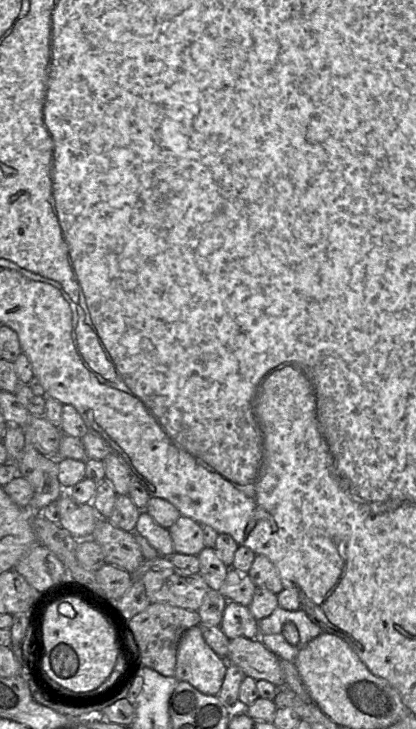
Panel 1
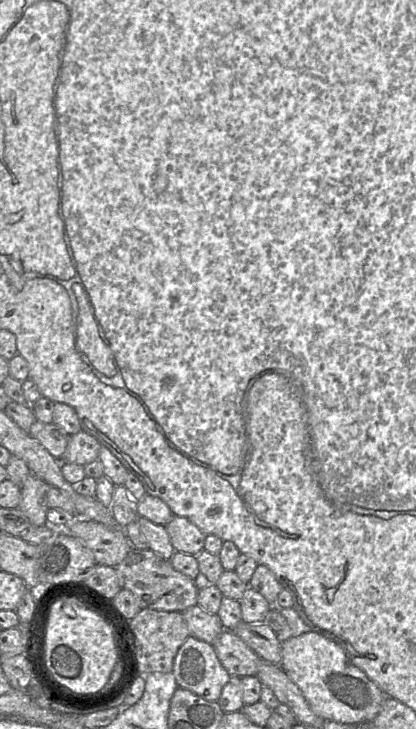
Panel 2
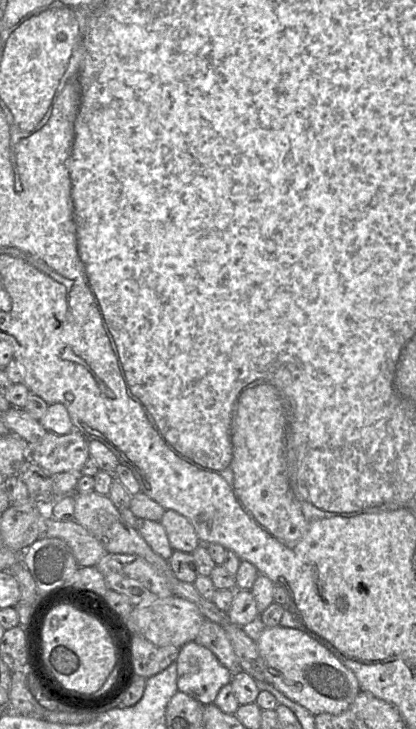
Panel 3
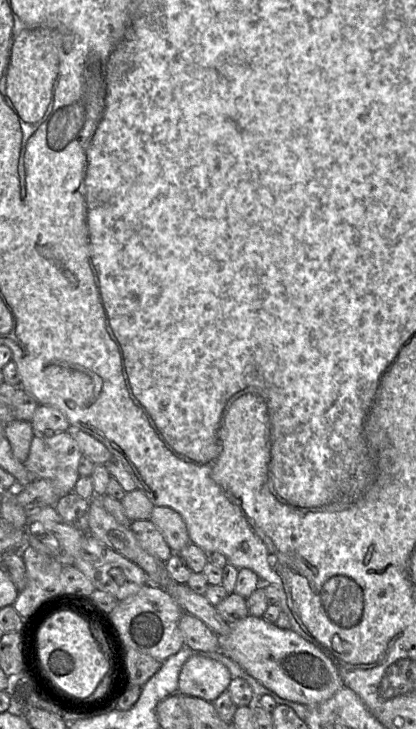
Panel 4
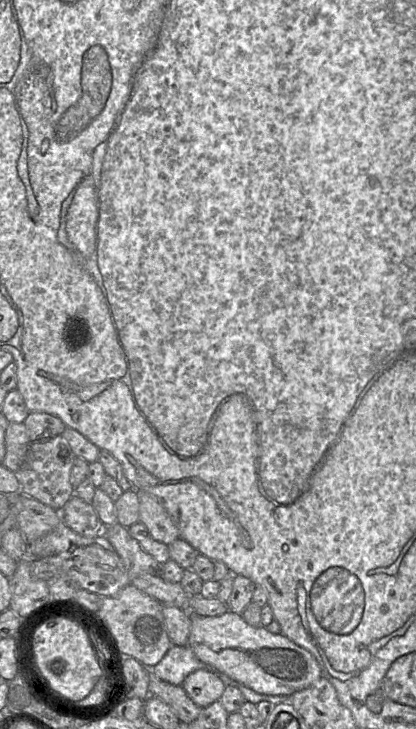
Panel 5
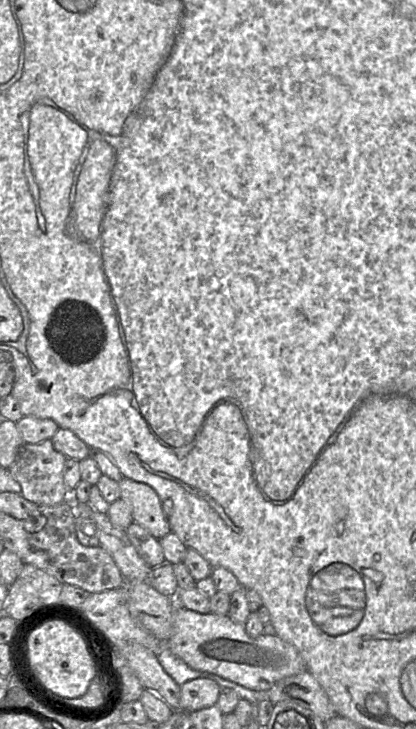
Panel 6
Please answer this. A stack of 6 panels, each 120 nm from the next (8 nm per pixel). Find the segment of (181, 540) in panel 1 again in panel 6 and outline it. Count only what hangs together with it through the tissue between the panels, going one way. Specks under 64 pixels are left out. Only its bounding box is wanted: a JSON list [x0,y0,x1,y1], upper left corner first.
[119,477,171,540]

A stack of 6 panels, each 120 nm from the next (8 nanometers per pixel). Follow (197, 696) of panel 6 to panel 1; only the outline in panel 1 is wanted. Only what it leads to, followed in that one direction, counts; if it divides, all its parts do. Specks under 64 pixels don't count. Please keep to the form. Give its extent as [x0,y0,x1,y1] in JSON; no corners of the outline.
[174,626,228,695]

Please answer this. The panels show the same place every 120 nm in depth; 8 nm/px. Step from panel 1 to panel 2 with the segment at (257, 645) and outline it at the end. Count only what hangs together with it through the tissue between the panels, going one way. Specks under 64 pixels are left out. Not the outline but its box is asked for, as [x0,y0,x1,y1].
[213,629,261,676]

